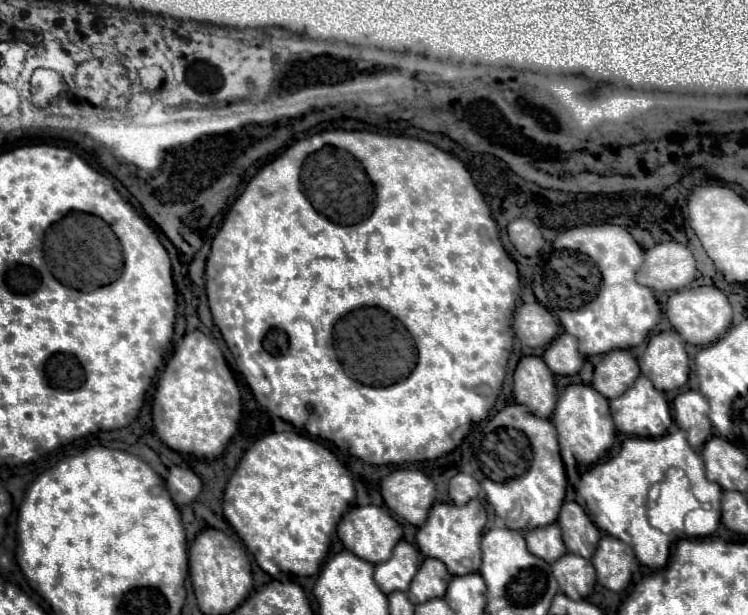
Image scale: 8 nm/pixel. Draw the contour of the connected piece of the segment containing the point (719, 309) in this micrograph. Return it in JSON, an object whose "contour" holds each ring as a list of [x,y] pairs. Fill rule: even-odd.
{"contour":[[[693,287],[677,291],[667,301],[667,319],[673,329],[691,345],[709,345],[717,341],[731,327],[731,305],[717,287]]]}

